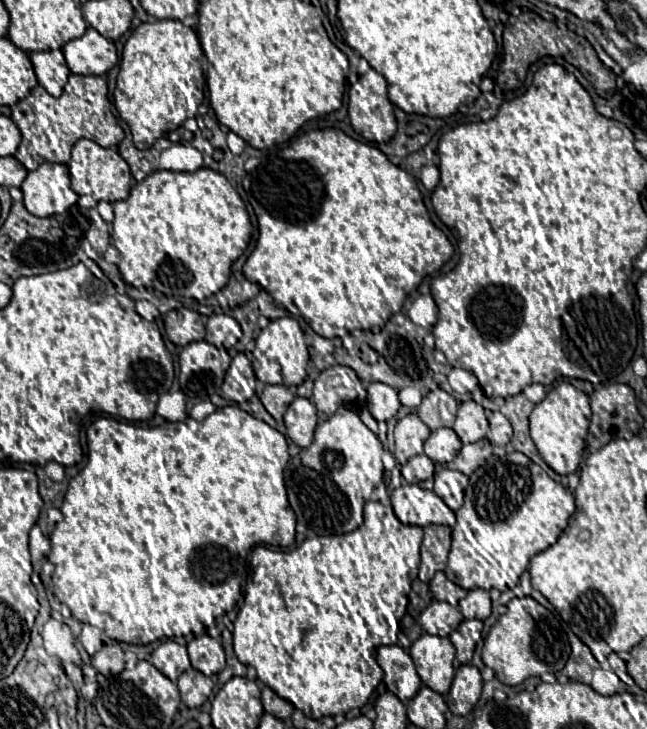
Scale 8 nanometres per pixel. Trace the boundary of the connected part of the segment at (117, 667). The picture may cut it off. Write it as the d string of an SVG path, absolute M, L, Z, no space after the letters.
M111 643L111 645L103 645L101 651L97 651L91 657L91 665L105 677L113 677L119 675L125 669L125 661L123 661L123 649L119 647L119 643Z

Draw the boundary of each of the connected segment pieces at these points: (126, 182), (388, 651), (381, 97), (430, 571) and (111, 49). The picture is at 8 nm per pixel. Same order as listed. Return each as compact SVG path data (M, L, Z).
M79 139L73 145L71 161L67 163L71 173L71 187L77 195L89 195L95 201L123 201L129 197L129 191L133 187L133 175L129 171L129 165L123 157L119 157L117 149L101 147L91 139Z
M399 645L379 647L377 663L385 673L383 681L387 689L393 695L397 695L403 703L409 703L415 697L415 693L421 689L421 679L415 671L415 665L409 653Z
M369 69L359 77L355 85L349 89L349 119L351 127L357 135L367 139L369 143L389 143L397 131L397 121L393 115L393 105L387 99L387 81L375 71Z
M427 525L421 543L419 579L429 583L437 571L447 567L447 553L451 549L451 529L447 525Z
M87 29L83 37L69 41L63 47L65 61L71 73L105 75L117 63L117 49L111 39L105 39L95 29Z

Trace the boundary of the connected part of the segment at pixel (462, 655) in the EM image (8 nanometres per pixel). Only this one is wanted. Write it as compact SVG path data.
M477 619L464 620L455 633L451 633L451 641L457 649L455 655L455 665L465 665L471 663L471 657L474 655L476 644L482 638L481 632L483 622Z

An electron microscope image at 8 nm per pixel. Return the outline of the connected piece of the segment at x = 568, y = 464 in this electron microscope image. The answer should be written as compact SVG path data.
M569 381L559 383L553 387L547 397L535 405L529 423L531 423L531 439L535 441L543 461L559 475L569 475L579 469L583 459L583 451L587 445L587 429L591 419L589 397L575 389Z

